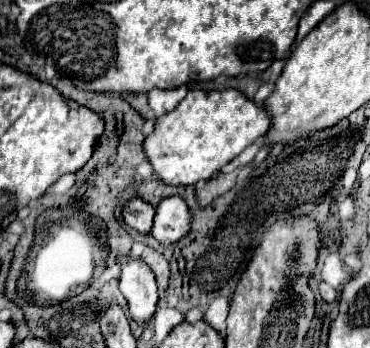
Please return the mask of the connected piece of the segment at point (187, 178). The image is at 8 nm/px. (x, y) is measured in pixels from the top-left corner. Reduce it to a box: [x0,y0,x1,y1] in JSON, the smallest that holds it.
[142,89,270,185]

